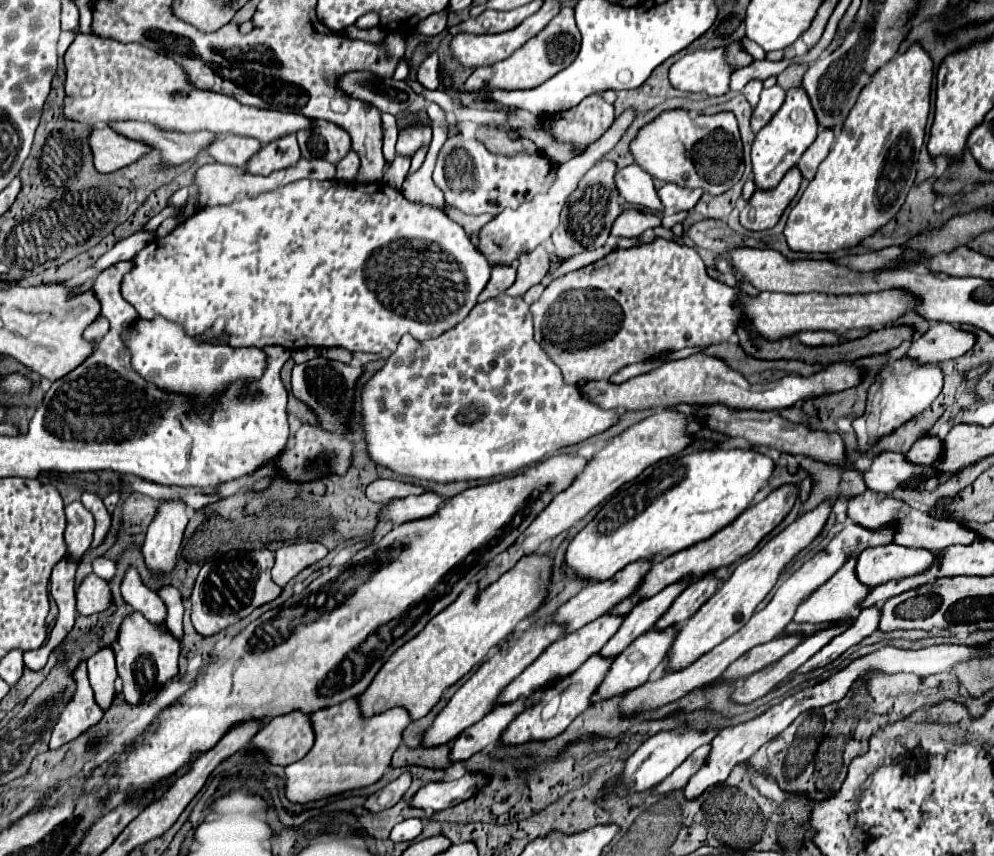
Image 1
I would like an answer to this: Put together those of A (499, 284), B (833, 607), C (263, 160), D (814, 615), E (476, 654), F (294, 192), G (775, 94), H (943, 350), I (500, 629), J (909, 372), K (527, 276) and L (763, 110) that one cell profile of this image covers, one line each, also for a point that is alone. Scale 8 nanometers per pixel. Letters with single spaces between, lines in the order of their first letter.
A
B D
C
E I
F
G L
H
J
K

